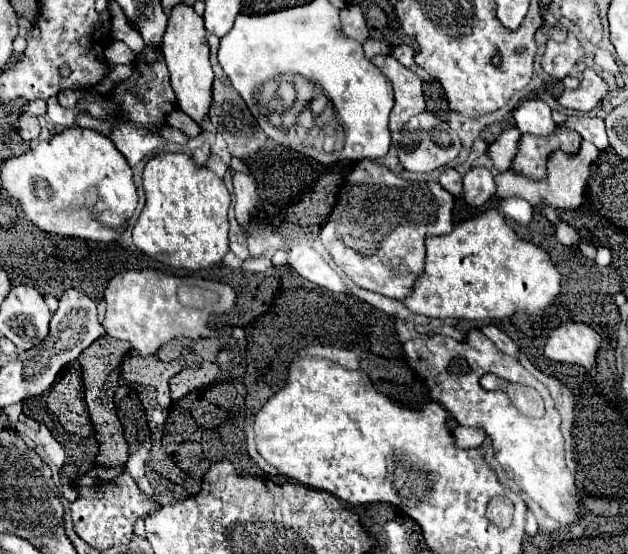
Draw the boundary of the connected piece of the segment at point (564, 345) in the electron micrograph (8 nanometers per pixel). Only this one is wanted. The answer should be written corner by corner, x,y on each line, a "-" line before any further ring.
564,322
548,330
544,354
550,360
574,362
592,368
598,346
600,346
600,336
590,326

